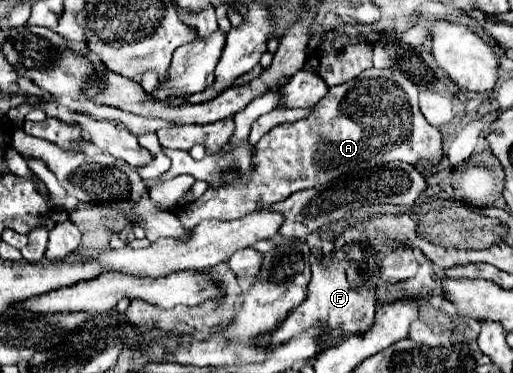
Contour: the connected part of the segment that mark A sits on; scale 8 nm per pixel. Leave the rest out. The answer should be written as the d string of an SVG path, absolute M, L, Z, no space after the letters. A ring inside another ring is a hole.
M369 68L359 78L329 88L309 116L271 128L255 146L251 178L239 178L235 186L207 188L201 198L179 210L179 220L187 230L193 230L205 218L235 220L259 206L281 202L299 190L327 184L345 172L393 160L403 160L419 170L433 168L441 160L441 134L421 114L417 88L407 76Z

